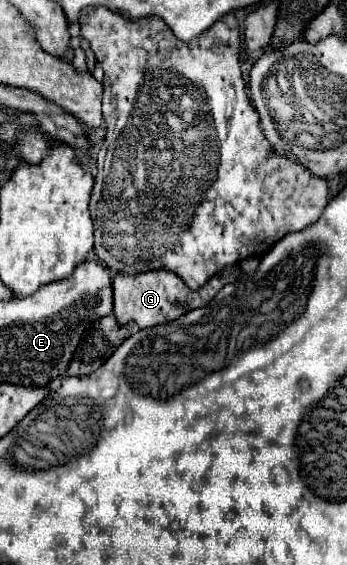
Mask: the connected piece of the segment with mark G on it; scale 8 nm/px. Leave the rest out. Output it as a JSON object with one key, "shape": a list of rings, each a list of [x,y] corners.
{"shape":[[[149,270],[149,272],[141,272],[141,274],[117,274],[113,278],[113,314],[117,316],[119,324],[127,324],[127,322],[137,322],[139,328],[151,328],[157,324],[165,324],[171,320],[181,318],[183,314],[187,314],[193,308],[201,308],[207,306],[213,296],[227,284],[227,280],[237,280],[239,278],[239,270],[223,270],[219,274],[215,274],[209,284],[201,290],[189,290],[185,286],[185,282],[171,270]]]}

